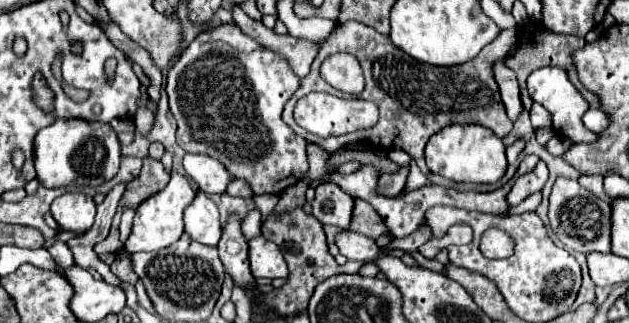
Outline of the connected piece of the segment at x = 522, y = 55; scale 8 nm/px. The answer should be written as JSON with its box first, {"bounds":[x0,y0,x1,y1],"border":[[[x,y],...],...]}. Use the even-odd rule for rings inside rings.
{"bounds":[504,29,600,109],"border":[[[526,29],[522,31],[522,35],[518,35],[518,41],[520,41],[520,49],[514,57],[508,57],[504,63],[516,73],[516,79],[520,83],[520,99],[522,99],[522,105],[524,109],[530,109],[532,107],[532,101],[528,101],[528,91],[526,91],[526,77],[534,71],[534,69],[540,69],[540,67],[546,67],[546,65],[556,65],[556,67],[564,67],[564,71],[568,71],[568,77],[570,81],[576,85],[576,89],[580,91],[582,96],[588,101],[590,108],[598,108],[600,106],[600,99],[594,93],[584,89],[582,83],[578,81],[578,73],[576,73],[576,65],[574,65],[574,51],[578,49],[584,49],[586,47],[586,39],[582,37],[576,37],[576,35],[556,35],[548,29],[540,29],[540,31],[534,31],[534,29]]]}

